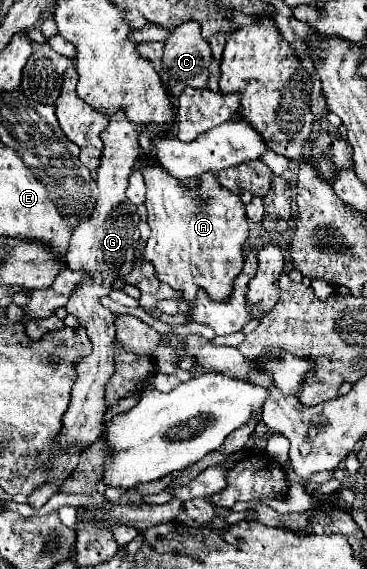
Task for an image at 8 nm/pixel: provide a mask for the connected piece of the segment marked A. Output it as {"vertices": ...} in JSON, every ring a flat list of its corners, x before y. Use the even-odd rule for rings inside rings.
{"vertices":[[147,165,145,169,141,169,141,173,145,177,145,187,147,187,147,201,145,201,149,213,147,223,151,225,151,237,145,245,143,255,155,267,157,279,181,291,181,297,191,305,187,317,191,317,193,313,195,295,199,289,205,289,205,293,215,301,227,301,233,291,233,281,237,273,241,273,243,269,243,243,249,235,245,205,241,203,239,195,221,187,213,173,201,175,199,187,181,185,175,177,169,177,169,173,157,165]]}

